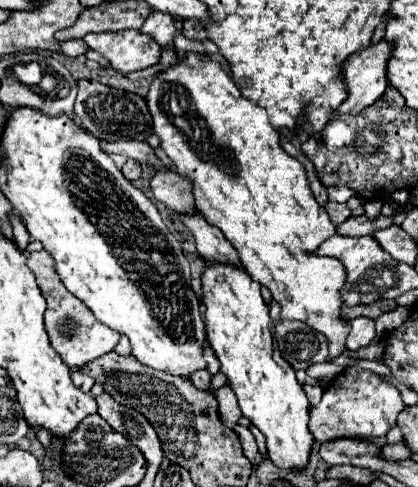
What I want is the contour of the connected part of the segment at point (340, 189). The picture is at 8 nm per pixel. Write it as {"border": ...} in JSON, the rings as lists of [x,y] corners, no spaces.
{"border":[[[334,186],[334,188],[328,188],[328,196],[334,202],[348,202],[348,198],[356,196],[356,192],[346,188],[346,186]]]}

